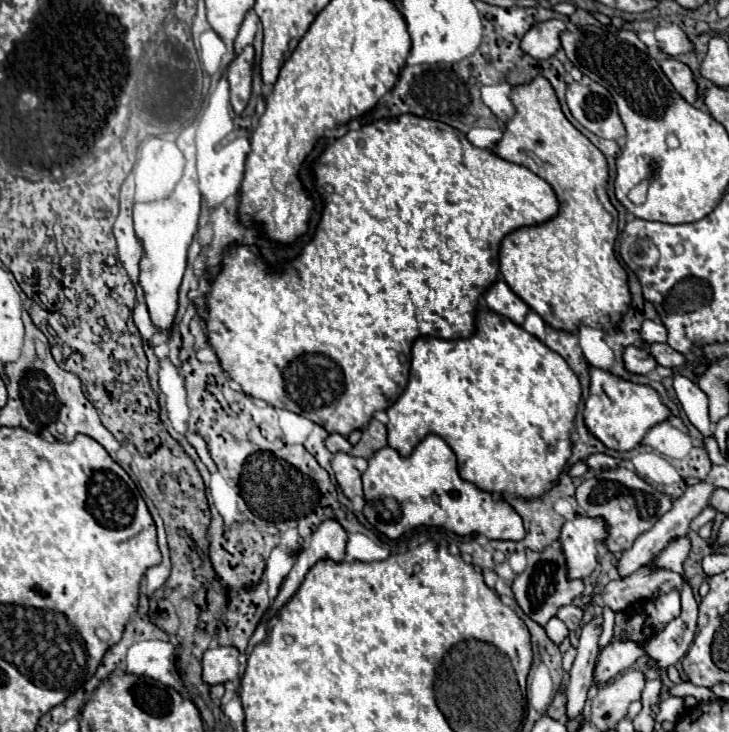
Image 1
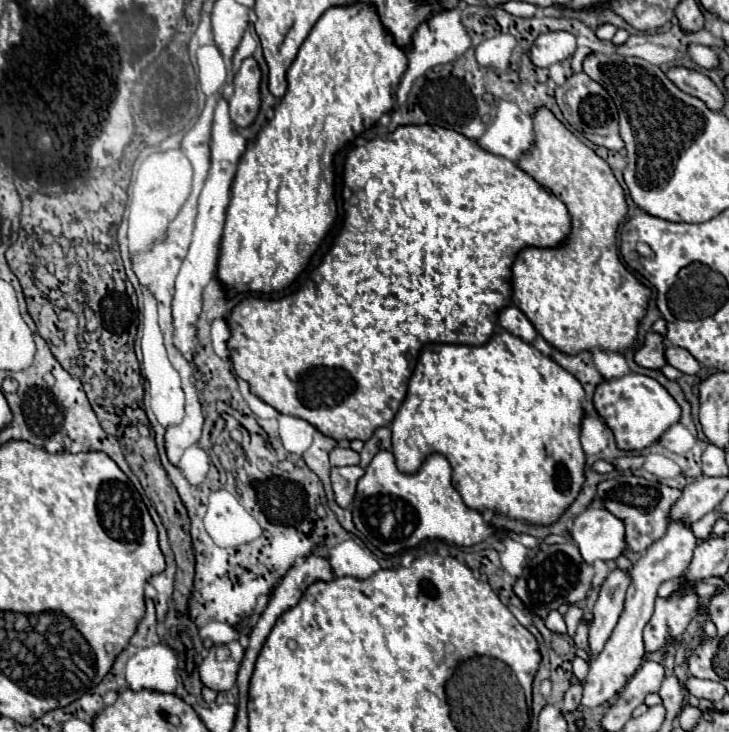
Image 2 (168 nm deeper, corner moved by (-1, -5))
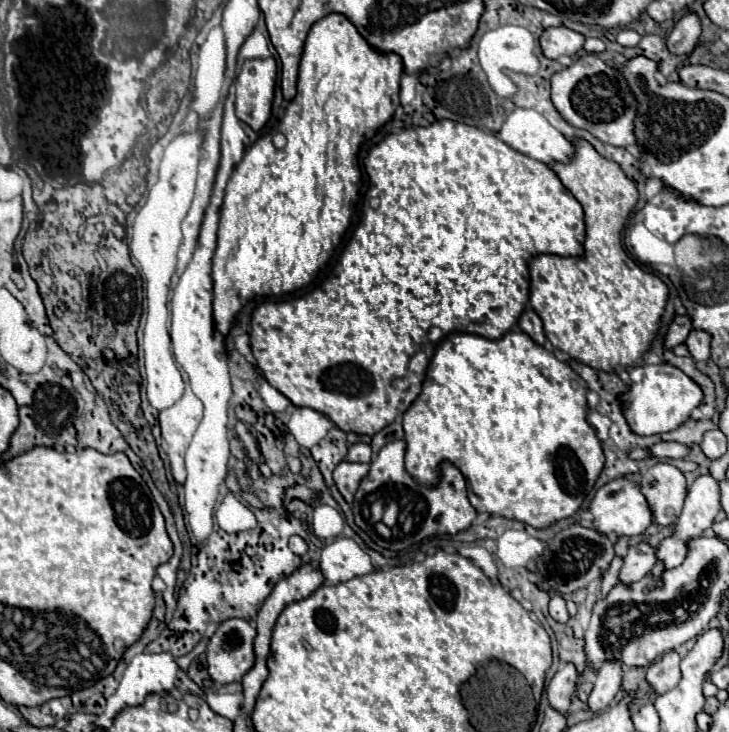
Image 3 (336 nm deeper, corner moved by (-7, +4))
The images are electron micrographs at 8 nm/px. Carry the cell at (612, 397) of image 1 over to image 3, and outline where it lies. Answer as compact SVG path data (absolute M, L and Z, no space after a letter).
M669 363L637 365L629 371L629 377L631 387L621 397L621 401L625 405L627 423L637 435L655 435L681 427L689 419L691 411L703 401L701 387L679 367L673 367Z

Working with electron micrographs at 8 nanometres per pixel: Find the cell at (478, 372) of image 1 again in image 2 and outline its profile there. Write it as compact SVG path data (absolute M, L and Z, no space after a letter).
M507 330L495 332L483 346L439 344L433 350L425 348L409 380L407 396L391 422L397 468L417 472L429 454L439 452L449 460L453 482L469 508L479 512L489 508L509 518L547 526L577 498L583 484L585 452L579 444L583 418L579 398L585 398L585 392L573 374Z

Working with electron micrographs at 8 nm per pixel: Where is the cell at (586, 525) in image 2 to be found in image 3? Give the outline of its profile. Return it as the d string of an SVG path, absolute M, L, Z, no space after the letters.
M619 477L619 479L613 479L613 481L605 483L597 491L597 495L591 503L591 513L593 513L595 527L601 533L615 531L617 535L633 537L633 535L641 535L653 523L653 511L649 507L647 499L641 493L641 485L637 481L627 479L627 477Z

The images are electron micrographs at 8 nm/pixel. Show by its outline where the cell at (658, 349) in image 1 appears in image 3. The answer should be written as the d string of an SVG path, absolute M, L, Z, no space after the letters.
M693 329L687 337L687 347L693 355L695 361L707 361L711 357L711 351L709 351L709 343L711 343L711 335L707 331L699 331L699 329Z

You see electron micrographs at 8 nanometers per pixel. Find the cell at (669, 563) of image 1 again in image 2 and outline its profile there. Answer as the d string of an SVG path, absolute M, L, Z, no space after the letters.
M671 522L665 536L659 538L653 546L649 546L643 552L643 556L639 558L639 562L631 568L631 572L629 572L631 584L629 584L627 594L625 594L625 608L619 616L619 622L617 622L613 634L609 636L609 640L605 642L601 654L593 662L589 662L589 674L587 674L587 680L583 684L583 700L581 700L583 706L597 708L597 706L605 704L637 672L637 668L641 666L643 656L645 656L641 632L653 614L657 588L661 582L677 578L689 568L695 546L697 546L697 538L693 536L691 528L677 524L677 522Z

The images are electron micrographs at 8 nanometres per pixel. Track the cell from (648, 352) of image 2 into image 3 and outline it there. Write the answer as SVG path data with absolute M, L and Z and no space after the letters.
M677 315L677 317L673 319L667 335L665 335L665 347L667 347L667 349L673 349L675 345L683 343L683 341L687 339L687 335L689 335L691 329L693 329L693 325L691 325L689 315Z

